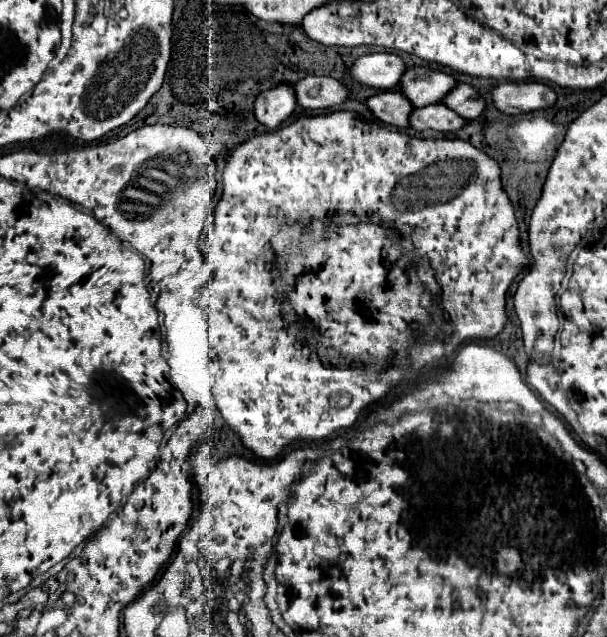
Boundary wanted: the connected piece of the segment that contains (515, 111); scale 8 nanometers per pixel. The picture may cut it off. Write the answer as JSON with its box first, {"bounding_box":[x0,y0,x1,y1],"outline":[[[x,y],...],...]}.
{"bounding_box":[490,81,558,115],"outline":[[[542,81],[500,83],[490,95],[492,103],[506,115],[522,115],[538,109],[548,109],[556,103],[558,95]]]}

